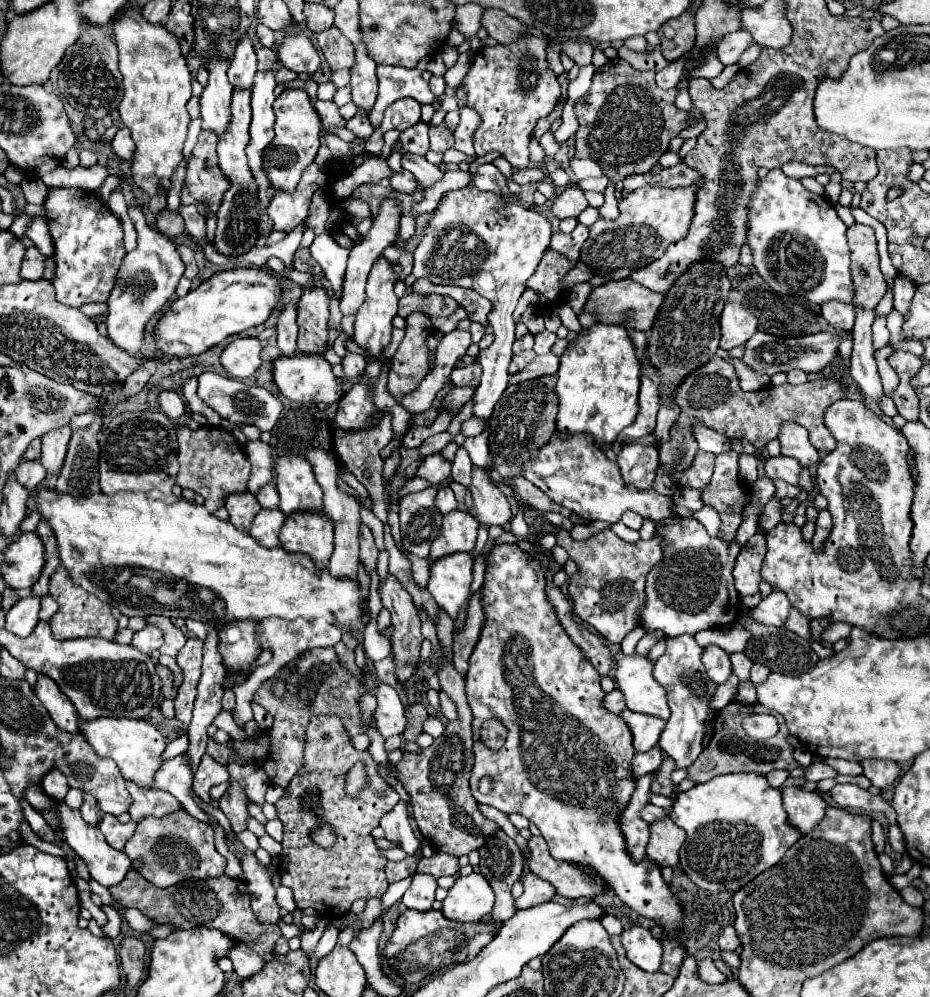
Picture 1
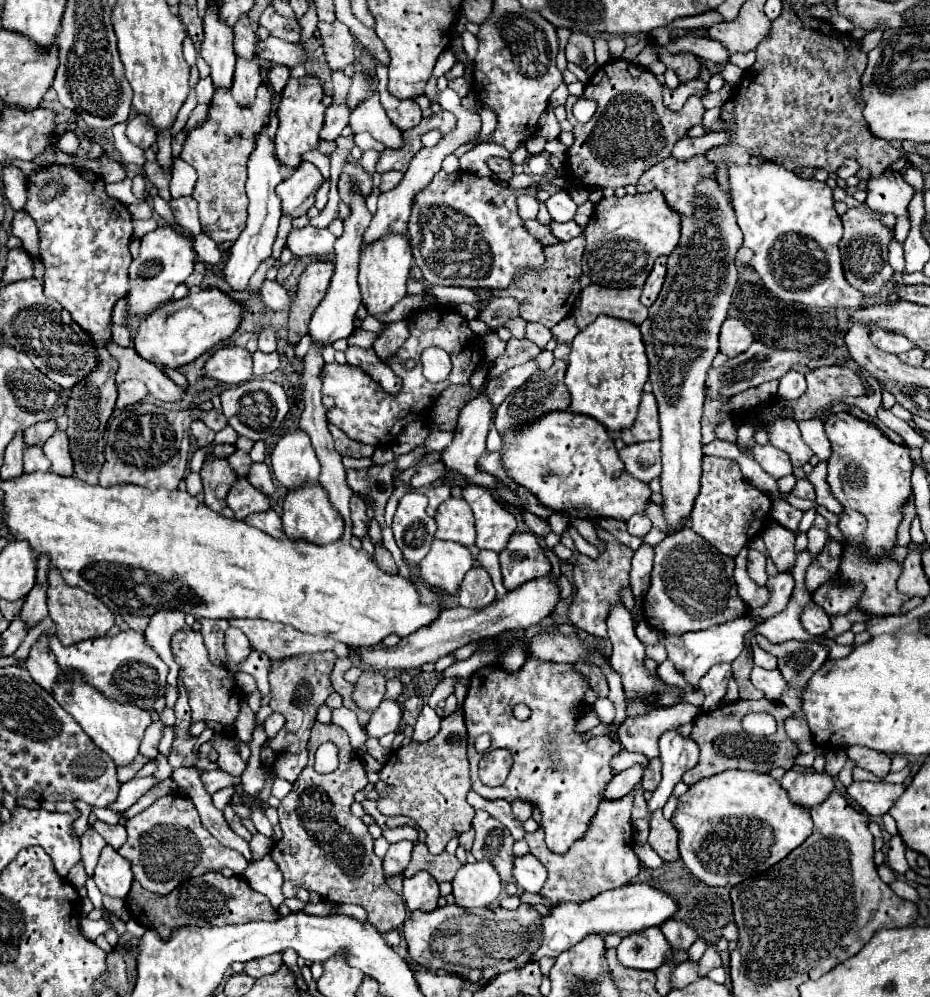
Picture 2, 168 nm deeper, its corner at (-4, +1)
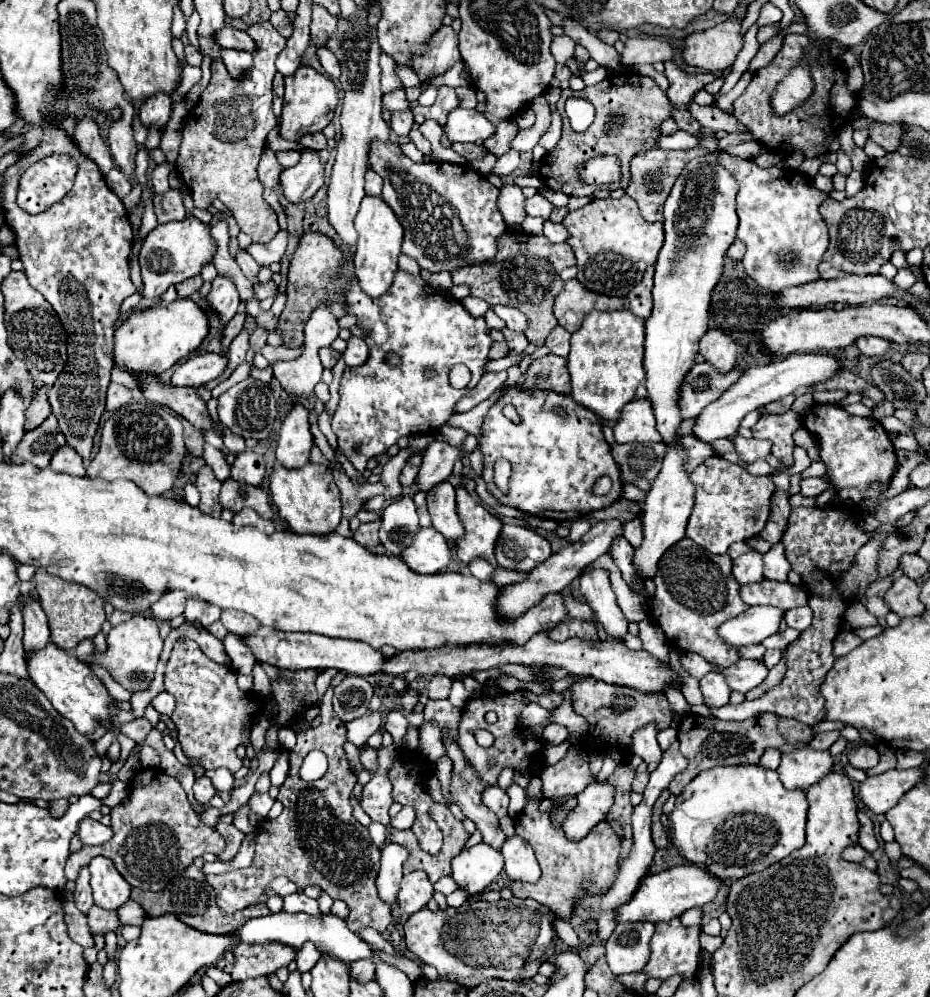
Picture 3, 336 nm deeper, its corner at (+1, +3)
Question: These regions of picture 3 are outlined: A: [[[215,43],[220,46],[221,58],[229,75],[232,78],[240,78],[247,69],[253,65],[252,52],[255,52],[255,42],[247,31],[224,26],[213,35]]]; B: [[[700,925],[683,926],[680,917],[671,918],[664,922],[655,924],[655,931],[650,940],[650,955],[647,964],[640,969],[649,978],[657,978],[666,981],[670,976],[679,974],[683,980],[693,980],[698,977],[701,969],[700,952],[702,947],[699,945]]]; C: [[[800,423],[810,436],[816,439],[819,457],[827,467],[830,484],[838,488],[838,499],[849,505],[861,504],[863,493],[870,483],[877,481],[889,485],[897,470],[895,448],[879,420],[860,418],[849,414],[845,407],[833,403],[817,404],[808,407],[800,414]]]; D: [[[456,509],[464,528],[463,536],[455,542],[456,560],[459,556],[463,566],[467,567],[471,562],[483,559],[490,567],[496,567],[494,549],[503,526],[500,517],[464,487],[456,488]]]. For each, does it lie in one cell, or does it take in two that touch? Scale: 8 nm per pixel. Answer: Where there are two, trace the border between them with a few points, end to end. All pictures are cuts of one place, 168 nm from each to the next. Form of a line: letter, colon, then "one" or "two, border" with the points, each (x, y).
A: two, border (222, 49), (242, 49), (251, 53)
B: one
C: one
D: one

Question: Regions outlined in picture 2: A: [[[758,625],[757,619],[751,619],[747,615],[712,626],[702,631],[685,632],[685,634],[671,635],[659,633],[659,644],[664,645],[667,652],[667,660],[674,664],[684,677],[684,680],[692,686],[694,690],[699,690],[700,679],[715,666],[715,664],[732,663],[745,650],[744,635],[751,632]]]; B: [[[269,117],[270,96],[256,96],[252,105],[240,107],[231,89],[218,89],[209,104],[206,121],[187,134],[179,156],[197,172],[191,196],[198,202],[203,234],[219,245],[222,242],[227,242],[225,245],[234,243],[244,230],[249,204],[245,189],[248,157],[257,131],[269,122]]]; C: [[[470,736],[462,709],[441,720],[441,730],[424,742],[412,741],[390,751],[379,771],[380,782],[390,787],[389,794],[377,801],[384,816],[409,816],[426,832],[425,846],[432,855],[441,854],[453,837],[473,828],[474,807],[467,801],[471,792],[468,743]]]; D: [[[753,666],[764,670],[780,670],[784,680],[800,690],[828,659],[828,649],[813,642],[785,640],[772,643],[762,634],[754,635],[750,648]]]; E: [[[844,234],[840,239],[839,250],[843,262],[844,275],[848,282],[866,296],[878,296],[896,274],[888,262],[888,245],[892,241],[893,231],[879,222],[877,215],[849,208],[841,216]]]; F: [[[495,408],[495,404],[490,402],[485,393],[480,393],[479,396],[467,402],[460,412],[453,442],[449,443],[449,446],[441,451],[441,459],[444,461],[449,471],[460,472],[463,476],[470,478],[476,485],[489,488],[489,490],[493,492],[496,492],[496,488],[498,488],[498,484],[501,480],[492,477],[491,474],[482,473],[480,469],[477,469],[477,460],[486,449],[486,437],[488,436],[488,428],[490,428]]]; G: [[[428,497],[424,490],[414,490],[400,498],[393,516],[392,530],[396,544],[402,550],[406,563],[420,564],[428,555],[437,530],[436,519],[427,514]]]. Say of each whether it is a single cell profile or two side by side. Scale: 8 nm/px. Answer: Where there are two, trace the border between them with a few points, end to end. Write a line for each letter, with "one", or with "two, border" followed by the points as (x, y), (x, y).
A: one
B: one
C: one
D: two, border (752, 642), (768, 651), (776, 659), (777, 668)
E: one
F: one
G: one

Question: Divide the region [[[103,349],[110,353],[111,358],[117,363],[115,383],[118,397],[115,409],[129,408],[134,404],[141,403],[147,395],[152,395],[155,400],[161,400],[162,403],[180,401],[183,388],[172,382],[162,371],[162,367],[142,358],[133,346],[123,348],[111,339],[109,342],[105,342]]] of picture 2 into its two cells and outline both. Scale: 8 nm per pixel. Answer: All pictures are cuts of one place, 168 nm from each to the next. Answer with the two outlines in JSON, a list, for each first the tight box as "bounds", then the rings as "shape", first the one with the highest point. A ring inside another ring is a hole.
[{"bounds":[103,339,183,403],"shape":[[[111,339],[105,342],[103,349],[110,353],[111,358],[117,363],[116,385],[129,379],[138,379],[144,382],[149,395],[155,400],[161,400],[162,403],[180,401],[183,388],[172,382],[162,371],[162,367],[142,358],[133,346],[123,348]]]},{"bounds":[115,379,148,409],"shape":[[[129,379],[117,385],[117,402],[115,409],[129,408],[130,406],[141,403],[148,393],[147,386],[138,379]]]}]

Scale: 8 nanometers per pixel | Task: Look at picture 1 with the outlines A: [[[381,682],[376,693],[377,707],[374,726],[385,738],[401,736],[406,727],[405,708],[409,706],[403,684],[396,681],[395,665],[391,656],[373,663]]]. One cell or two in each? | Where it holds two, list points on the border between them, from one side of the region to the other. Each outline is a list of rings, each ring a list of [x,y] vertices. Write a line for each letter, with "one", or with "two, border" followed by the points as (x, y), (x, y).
A: two, border (381, 683), (385, 682), (392, 686), (405, 707)

